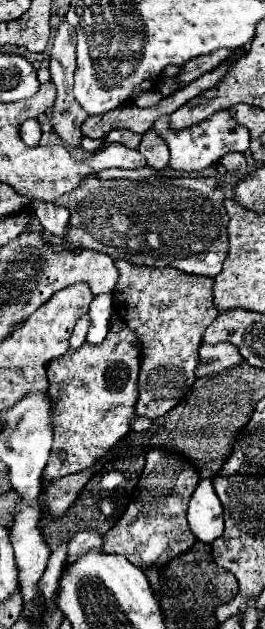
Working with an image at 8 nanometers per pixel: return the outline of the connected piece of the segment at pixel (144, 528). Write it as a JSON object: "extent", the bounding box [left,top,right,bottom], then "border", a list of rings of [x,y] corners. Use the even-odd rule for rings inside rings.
{"extent":[100,447,198,569],"border":[[[152,447],[146,455],[146,465],[128,509],[124,511],[120,521],[104,535],[104,543],[100,549],[106,553],[124,555],[140,569],[162,567],[170,559],[184,555],[196,541],[196,537],[188,529],[186,509],[198,481],[198,471],[192,469],[186,457]]]}

